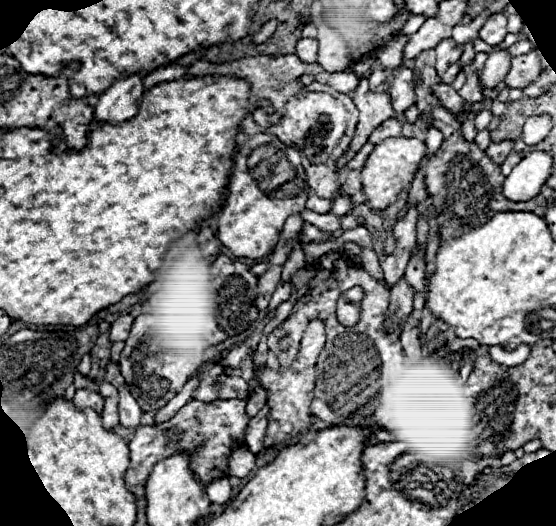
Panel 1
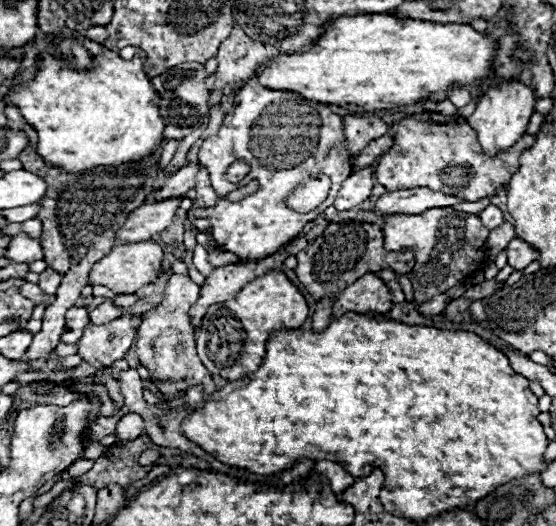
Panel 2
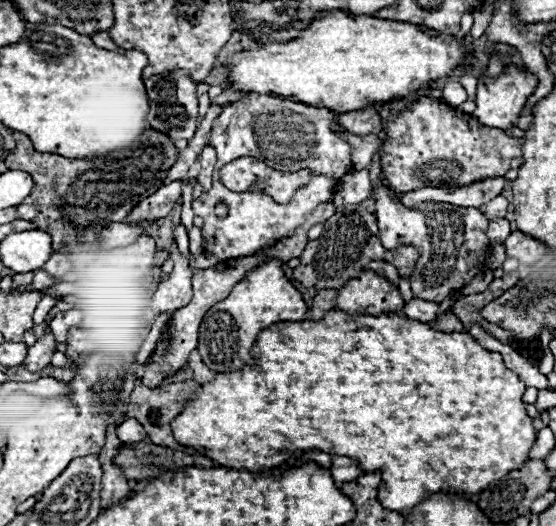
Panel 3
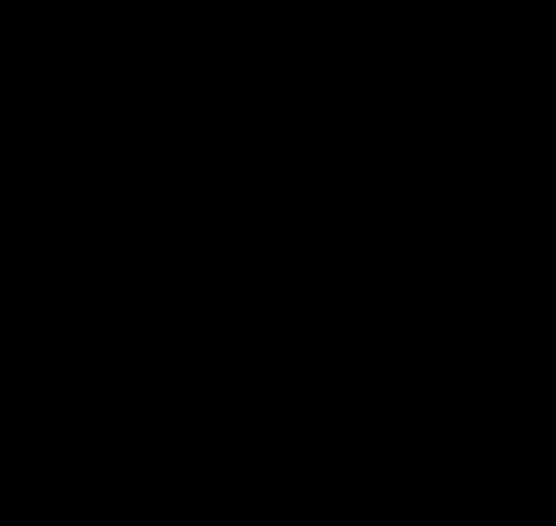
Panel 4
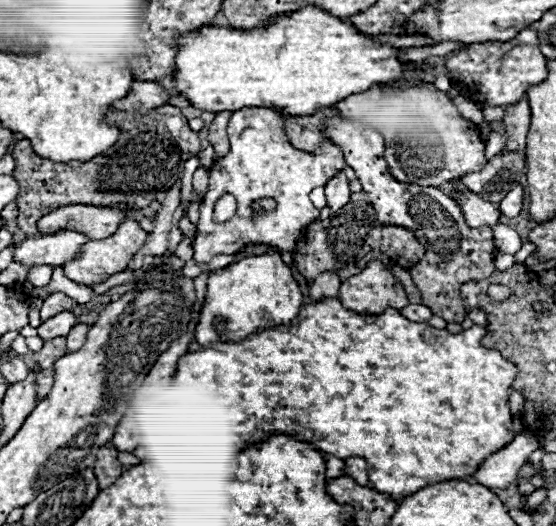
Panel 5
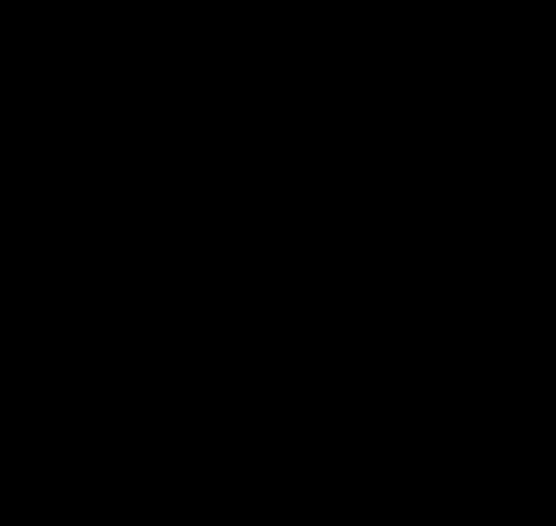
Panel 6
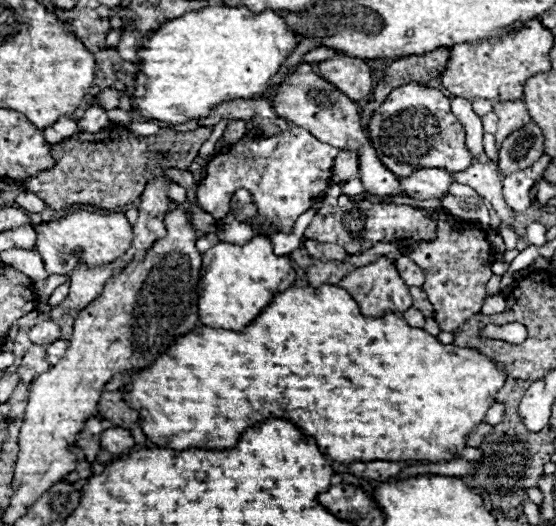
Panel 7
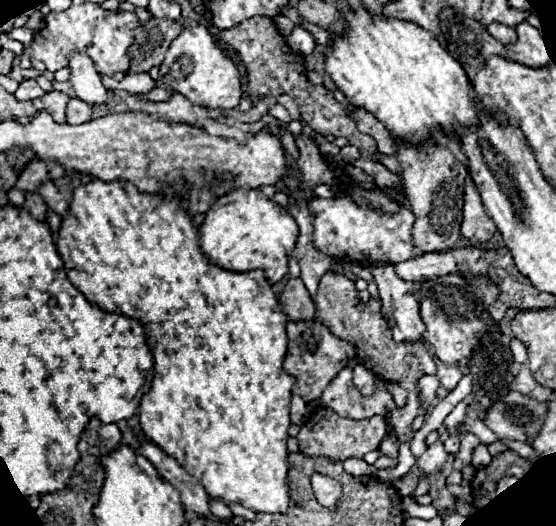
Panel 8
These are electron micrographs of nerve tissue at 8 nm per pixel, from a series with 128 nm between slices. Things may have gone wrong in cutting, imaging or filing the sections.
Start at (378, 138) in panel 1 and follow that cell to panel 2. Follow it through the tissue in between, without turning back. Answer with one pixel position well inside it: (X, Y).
(103, 315)

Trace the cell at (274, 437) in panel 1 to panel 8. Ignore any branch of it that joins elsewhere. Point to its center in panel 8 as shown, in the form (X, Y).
(477, 228)

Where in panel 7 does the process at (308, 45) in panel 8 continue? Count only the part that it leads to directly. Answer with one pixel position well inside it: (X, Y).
(96, 120)

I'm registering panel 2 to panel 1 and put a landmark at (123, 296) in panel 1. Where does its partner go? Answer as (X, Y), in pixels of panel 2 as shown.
(424, 325)

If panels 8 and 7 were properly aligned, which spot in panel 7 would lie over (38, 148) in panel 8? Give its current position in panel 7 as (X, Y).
(57, 411)

